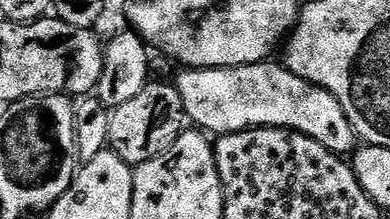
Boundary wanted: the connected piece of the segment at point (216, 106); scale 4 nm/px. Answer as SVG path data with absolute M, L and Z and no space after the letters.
M276 63L180 70L173 86L181 93L184 116L190 122L192 119L198 130L215 137L248 131L250 127L288 127L313 137L313 141L325 145L334 155L350 156L356 150L357 136L353 125L349 125L349 117L345 117L345 109L341 109L341 101L324 87L313 85Z

